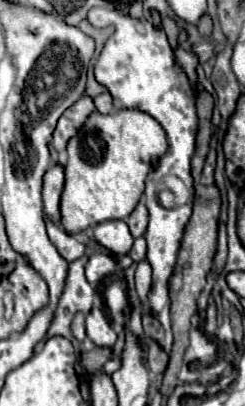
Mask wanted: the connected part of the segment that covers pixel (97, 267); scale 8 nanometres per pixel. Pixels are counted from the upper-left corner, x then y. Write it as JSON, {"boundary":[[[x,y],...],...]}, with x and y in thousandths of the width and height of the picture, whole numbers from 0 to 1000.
{"boundary":[[[388,623],[363,633],[347,677],[371,702],[396,702],[420,682],[461,677],[461,672],[502,672],[535,653],[527,628],[445,628],[445,623]]]}

